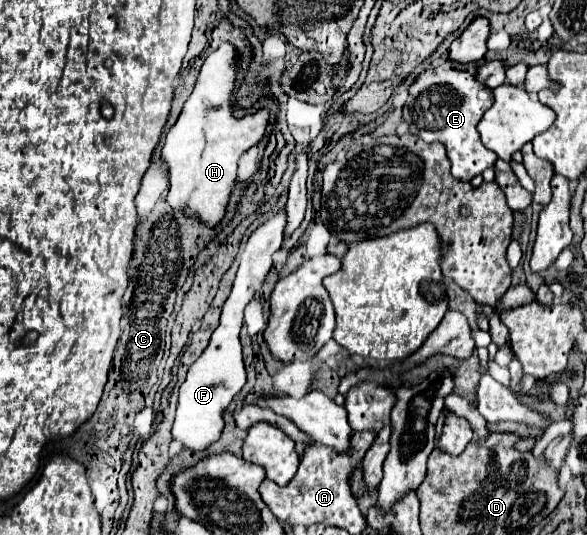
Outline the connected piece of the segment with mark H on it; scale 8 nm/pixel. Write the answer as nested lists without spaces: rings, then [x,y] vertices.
[[[223,43],[205,59],[197,85],[163,145],[163,163],[169,169],[171,181],[167,201],[175,203],[175,207],[179,207],[185,215],[197,215],[209,227],[215,227],[225,215],[225,207],[237,179],[237,159],[263,139],[269,123],[269,113],[265,109],[247,113],[245,117],[235,117],[231,91],[237,69],[237,55],[231,43]]]

